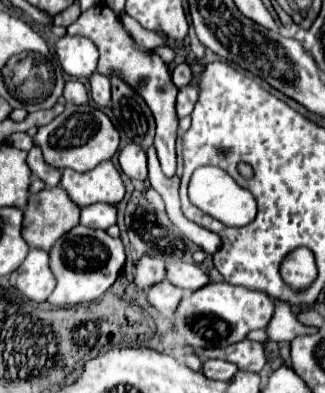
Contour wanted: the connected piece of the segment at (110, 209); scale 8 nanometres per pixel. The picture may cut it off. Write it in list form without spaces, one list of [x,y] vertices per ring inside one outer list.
[[[87,205],[81,209],[81,225],[93,229],[109,229],[117,223],[117,205]]]

